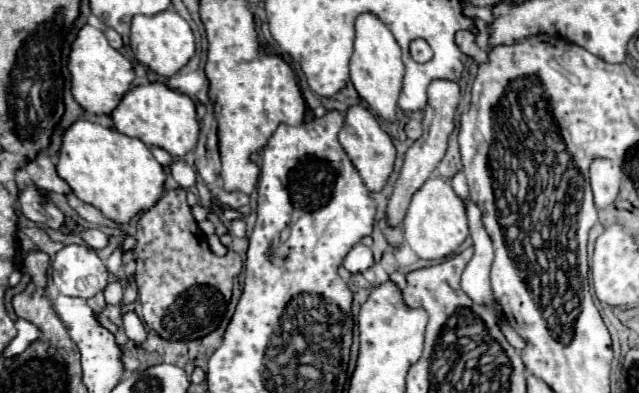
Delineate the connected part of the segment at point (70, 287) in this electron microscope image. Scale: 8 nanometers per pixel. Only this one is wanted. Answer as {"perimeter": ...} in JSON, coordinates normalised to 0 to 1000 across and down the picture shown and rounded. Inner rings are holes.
{"perimeter":[[[100,626],[81,662],[78,702],[100,753],[144,758],[169,723],[169,697],[153,646],[135,626]]]}

